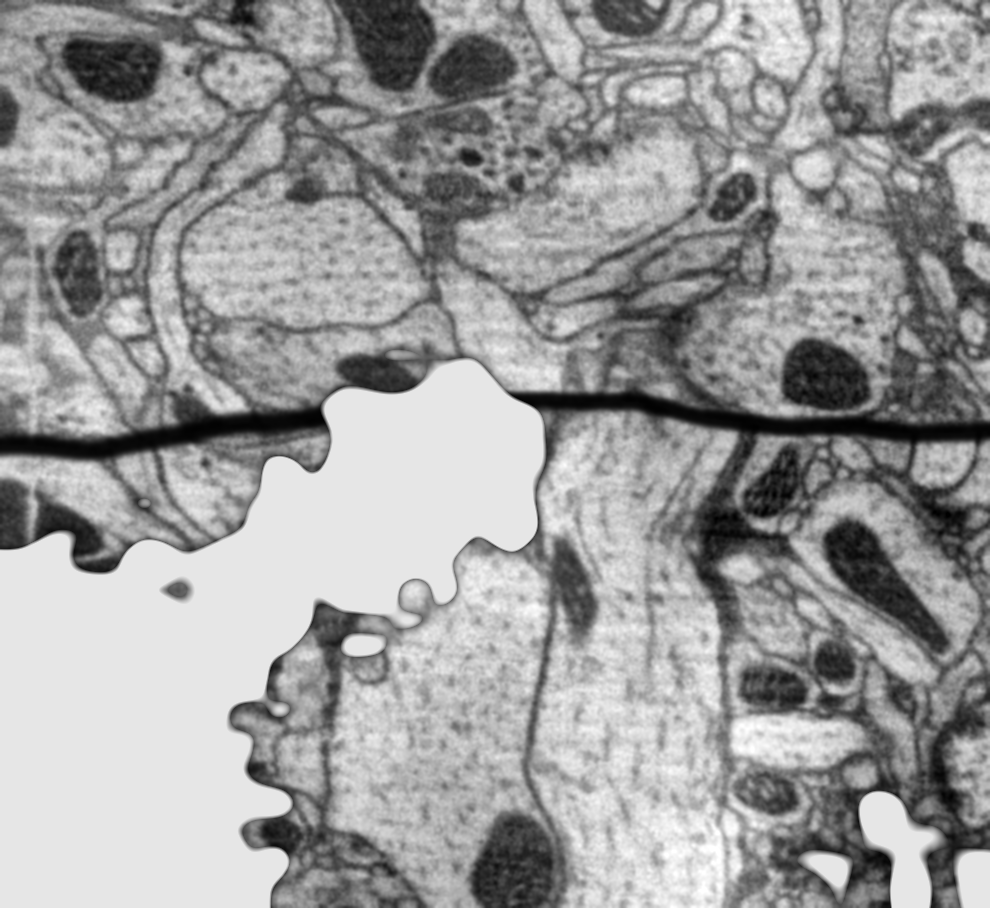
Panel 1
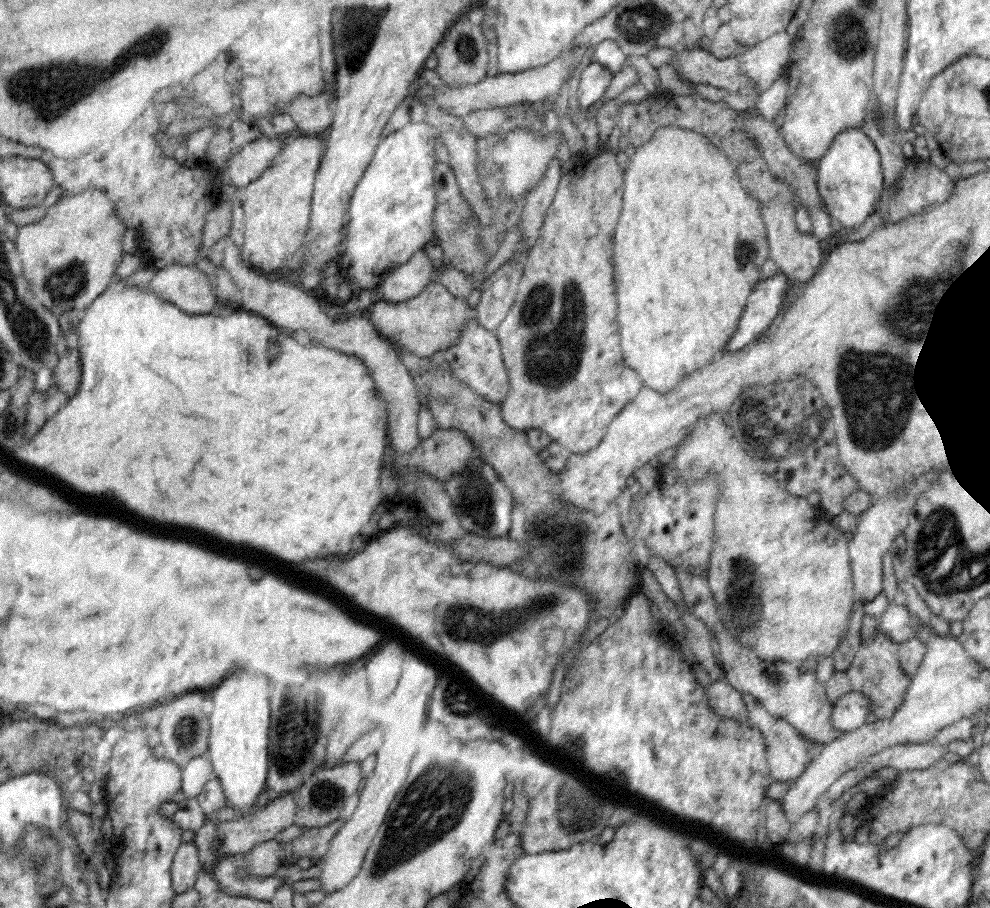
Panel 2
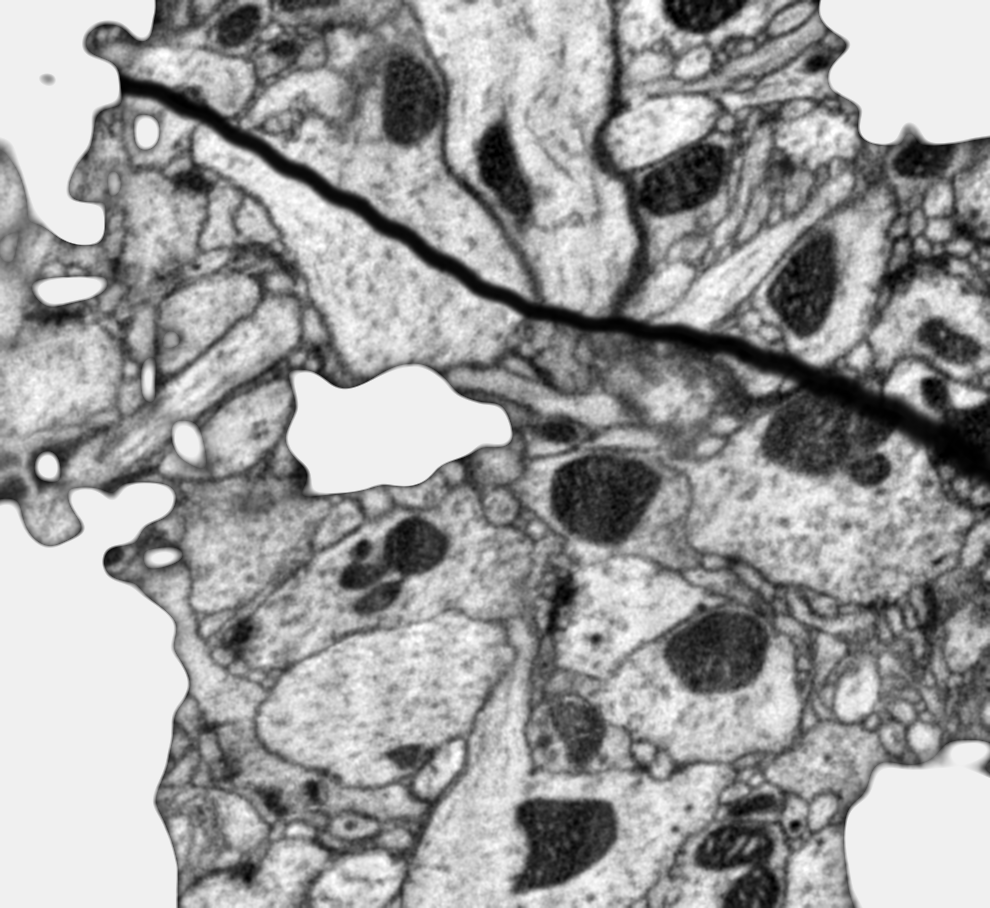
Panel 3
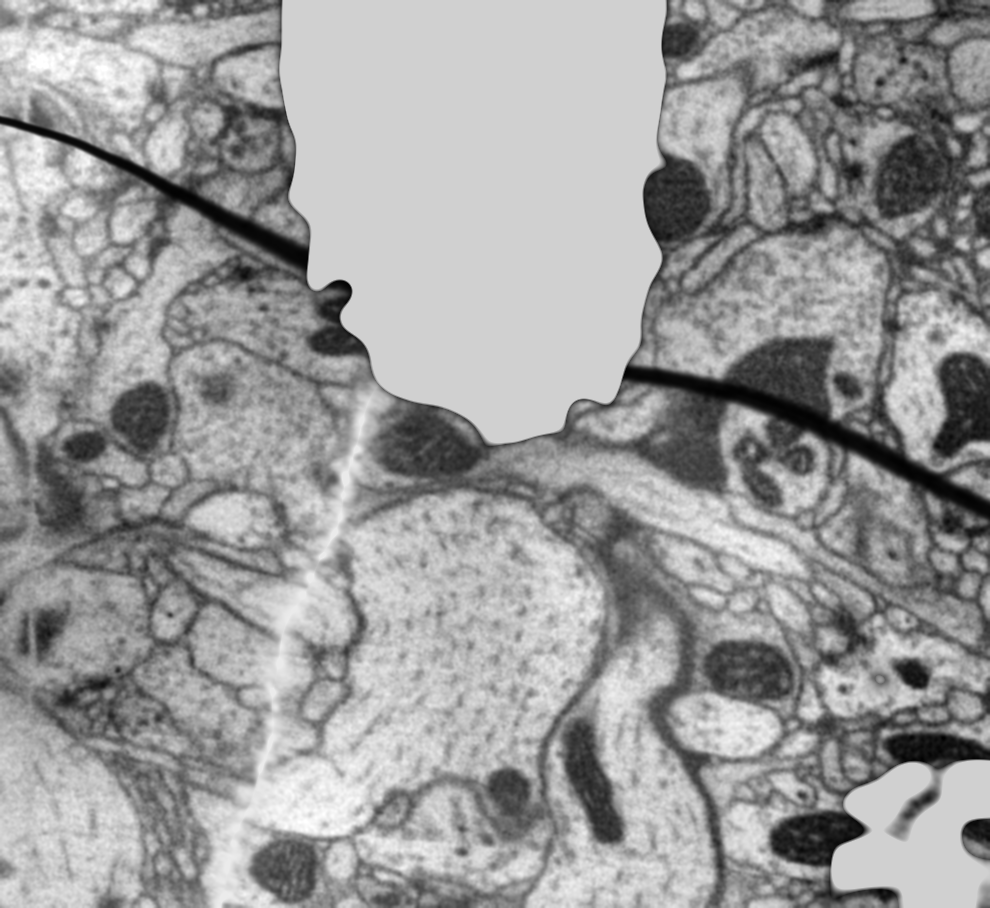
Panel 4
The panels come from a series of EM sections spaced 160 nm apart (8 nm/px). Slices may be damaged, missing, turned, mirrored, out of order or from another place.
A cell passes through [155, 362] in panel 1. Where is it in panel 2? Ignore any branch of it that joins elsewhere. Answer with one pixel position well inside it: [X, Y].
[595, 81]

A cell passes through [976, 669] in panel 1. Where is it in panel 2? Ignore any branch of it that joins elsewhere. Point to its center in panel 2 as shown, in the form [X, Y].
[213, 903]

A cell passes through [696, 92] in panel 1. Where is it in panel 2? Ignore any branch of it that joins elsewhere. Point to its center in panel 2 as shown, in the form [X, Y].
[896, 623]

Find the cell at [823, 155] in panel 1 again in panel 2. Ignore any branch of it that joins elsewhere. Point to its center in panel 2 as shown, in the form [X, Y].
[788, 757]

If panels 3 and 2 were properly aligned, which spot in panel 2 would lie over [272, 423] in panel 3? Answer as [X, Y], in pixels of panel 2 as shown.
[391, 252]

